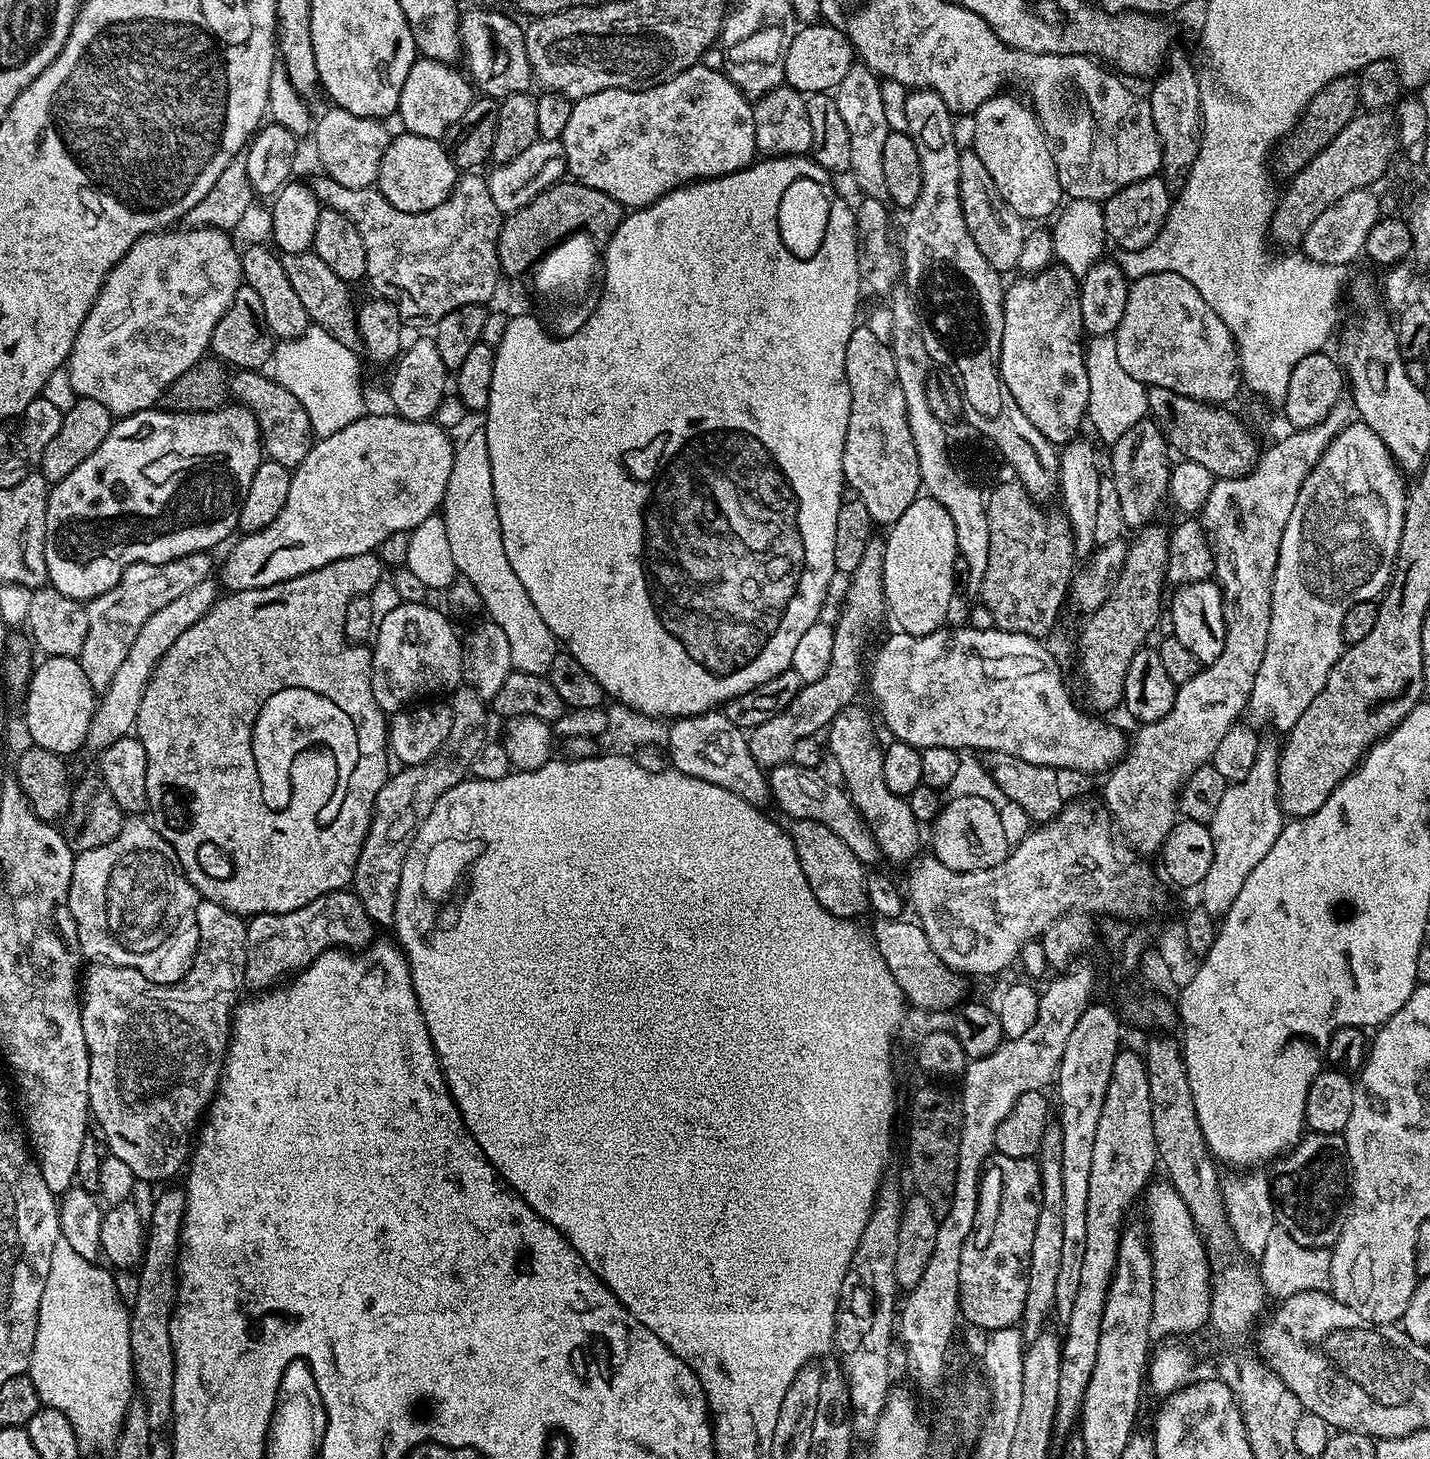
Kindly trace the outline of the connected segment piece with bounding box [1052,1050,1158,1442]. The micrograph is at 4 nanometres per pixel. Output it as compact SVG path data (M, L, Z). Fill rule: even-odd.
M1122 1050L1114 1058L1114 1070L1110 1070L1110 1086L1106 1086L1106 1102L1102 1102L1102 1118L1098 1118L1098 1131L1094 1134L1094 1158L1090 1161L1090 1198L1086 1198L1086 1250L1082 1261L1082 1275L1078 1294L1074 1297L1074 1310L1070 1310L1070 1322L1063 1329L1060 1348L1060 1373L1058 1374L1058 1406L1052 1431L1057 1441L1063 1442L1077 1427L1084 1405L1086 1386L1090 1374L1094 1374L1094 1358L1098 1358L1098 1342L1102 1330L1102 1310L1106 1306L1106 1294L1114 1274L1120 1234L1126 1227L1124 1219L1136 1199L1141 1199L1153 1179L1152 1171L1158 1168L1154 1126L1150 1118L1150 1078L1139 1051Z

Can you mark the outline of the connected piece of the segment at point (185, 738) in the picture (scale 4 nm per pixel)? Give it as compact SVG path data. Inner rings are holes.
M376 552L354 554L350 558L338 558L338 562L330 562L318 570L310 570L298 578L278 582L274 586L221 595L209 612L183 631L178 640L166 650L142 694L134 735L142 742L142 746L146 746L146 798L148 808L153 811L150 822L172 847L182 870L201 897L230 910L235 916L251 918L263 912L293 912L314 902L314 898L322 898L322 894L338 892L351 885L358 854L372 821L378 790L382 790L390 775L390 749L386 714L378 706L378 702L374 702L372 653L363 644L348 643L344 636L344 619L346 606L350 606L354 598L369 595L373 586L381 583L380 568L382 569L382 561ZM169 793L182 800L184 796L188 803L186 823L181 828L170 827L168 818L163 813L165 797ZM207 844L213 844L232 863L232 873L225 880L216 880L215 874L208 872L207 866L200 861L200 851Z

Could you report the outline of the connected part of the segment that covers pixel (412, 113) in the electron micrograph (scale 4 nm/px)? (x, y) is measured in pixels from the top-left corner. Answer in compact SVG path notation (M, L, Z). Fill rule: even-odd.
M418 58L410 66L410 74L406 74L406 82L402 86L402 98L398 109L398 117L404 125L403 131L413 132L422 138L434 138L443 141L447 137L450 126L470 110L474 99L474 85L463 71L442 64L437 60Z

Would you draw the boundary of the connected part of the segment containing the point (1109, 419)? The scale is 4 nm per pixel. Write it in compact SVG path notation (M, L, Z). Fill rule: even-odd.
M1115 335L1092 336L1084 349L1086 374L1090 378L1090 398L1086 413L1087 423L1105 440L1108 446L1116 443L1134 422L1148 416L1148 388L1140 384L1118 362L1118 346Z

